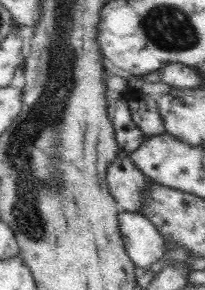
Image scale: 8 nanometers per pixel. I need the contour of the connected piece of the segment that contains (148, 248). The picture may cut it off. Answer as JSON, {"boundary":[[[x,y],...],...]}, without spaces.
{"boundary":[[[120,209],[117,218],[128,257],[135,267],[149,269],[164,254],[161,233],[147,217],[138,212]]]}

